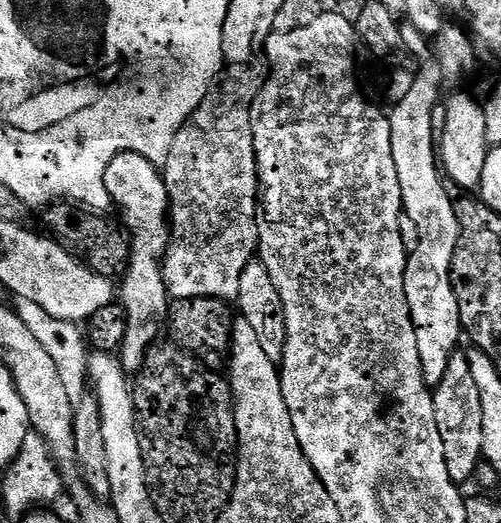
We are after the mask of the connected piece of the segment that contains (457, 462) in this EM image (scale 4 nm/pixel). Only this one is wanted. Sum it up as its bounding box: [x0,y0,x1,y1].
[432,351,483,487]

